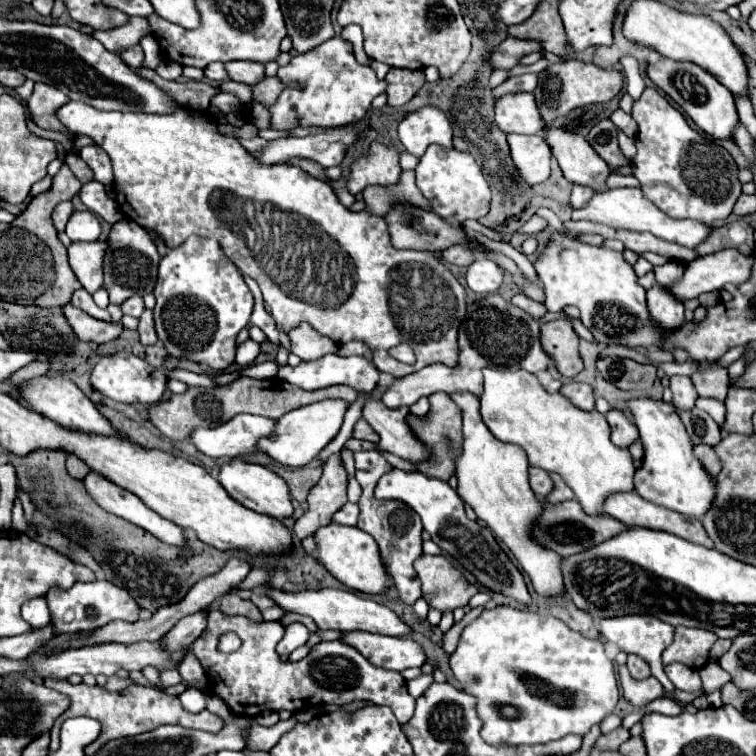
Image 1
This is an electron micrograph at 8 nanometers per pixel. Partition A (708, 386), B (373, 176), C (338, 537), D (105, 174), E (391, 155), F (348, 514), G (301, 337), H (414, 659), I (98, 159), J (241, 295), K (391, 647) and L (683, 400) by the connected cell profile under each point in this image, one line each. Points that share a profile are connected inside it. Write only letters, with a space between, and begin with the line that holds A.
A
B E
C
D I
F
G
H K
J
L

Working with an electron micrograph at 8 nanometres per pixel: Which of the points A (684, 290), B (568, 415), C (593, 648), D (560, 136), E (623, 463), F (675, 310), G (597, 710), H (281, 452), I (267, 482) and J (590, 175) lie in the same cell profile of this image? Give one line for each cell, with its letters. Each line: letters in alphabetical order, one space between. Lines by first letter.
A
B E
C G
D J
F
H
I

